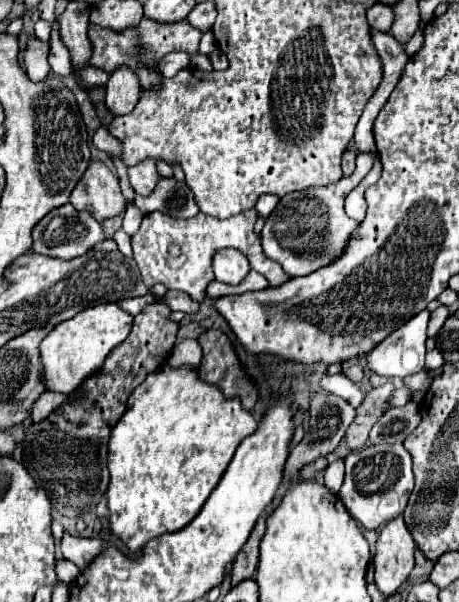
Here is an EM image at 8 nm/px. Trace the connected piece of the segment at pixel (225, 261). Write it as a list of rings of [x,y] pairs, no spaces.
[[[235,248],[217,250],[213,256],[213,272],[215,272],[215,280],[219,282],[235,286],[243,280],[243,276],[247,276],[249,270],[251,270],[249,260]]]

